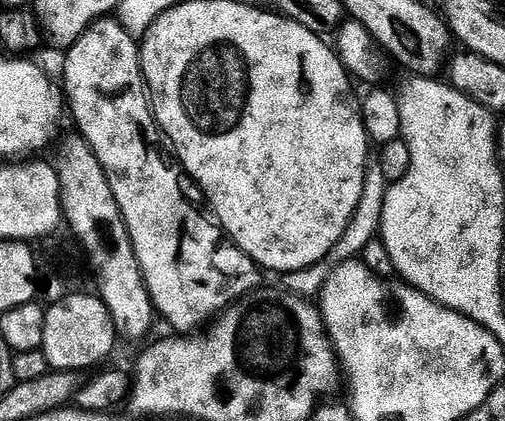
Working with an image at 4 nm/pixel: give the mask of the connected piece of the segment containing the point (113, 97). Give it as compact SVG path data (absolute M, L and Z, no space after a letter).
M104 17L97 20L92 27L88 27L86 33L84 33L82 37L75 42L75 44L66 48L65 55L67 55L67 60L63 63L63 79L61 78L61 87L65 92L65 99L69 104L70 114L71 111L75 114L75 123L79 126L80 133L87 138L88 145L91 146L91 148L89 148L90 154L97 157L97 161L103 166L103 170L107 172L107 180L113 189L113 197L121 209L121 217L127 226L127 232L131 238L131 244L133 245L135 256L139 262L139 268L143 274L143 280L147 286L147 292L151 295L151 304L153 304L156 312L158 312L162 318L164 315L164 317L167 318L177 330L179 330L176 332L195 333L193 331L197 330L198 327L205 326L204 328L206 328L212 320L216 317L222 316L232 305L246 300L252 293L258 292L255 290L262 285L262 277L264 278L261 274L259 264L254 263L251 258L242 251L242 249L236 247L230 239L226 238L224 232L220 230L220 228L216 226L210 218L208 218L209 220L203 219L202 213L199 212L185 196L183 196L183 183L179 180L179 175L181 176L180 168L178 166L175 166L176 168L170 167L170 165L167 164L167 159L163 156L163 147L159 144L159 139L161 140L161 132L159 124L155 121L155 112L151 105L147 84L143 81L143 64L141 62L140 44L123 26L120 25L118 18Z

